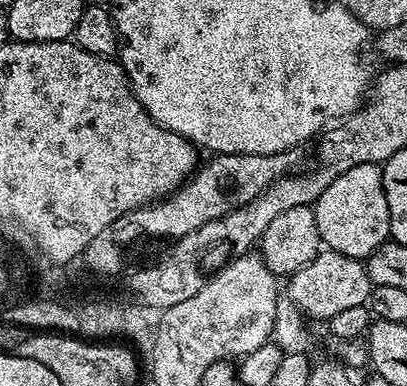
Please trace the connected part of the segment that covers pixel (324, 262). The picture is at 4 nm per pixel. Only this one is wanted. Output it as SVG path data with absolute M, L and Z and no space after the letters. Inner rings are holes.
M327 249L321 250L320 254L314 257L314 261L302 265L302 269L294 272L287 283L287 298L291 300L297 312L301 316L309 315L310 318L320 321L327 321L345 309L365 306L373 289L368 268L361 260L351 259L342 253Z

